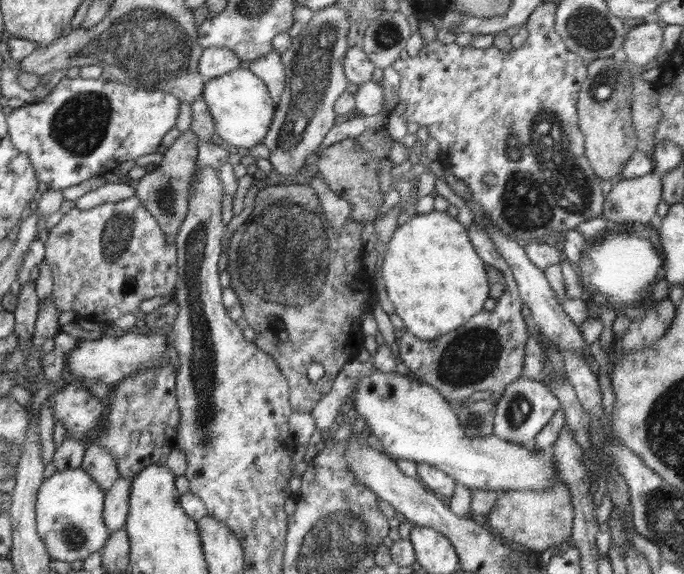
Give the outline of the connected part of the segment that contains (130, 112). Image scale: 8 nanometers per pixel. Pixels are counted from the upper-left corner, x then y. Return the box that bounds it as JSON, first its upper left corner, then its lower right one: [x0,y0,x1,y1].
[6,78,181,191]

